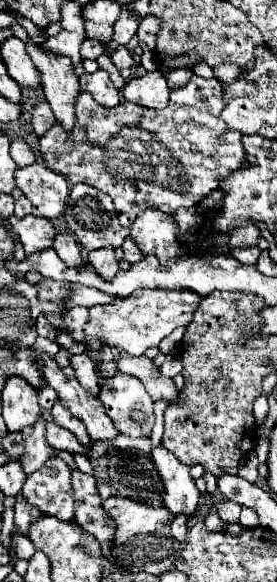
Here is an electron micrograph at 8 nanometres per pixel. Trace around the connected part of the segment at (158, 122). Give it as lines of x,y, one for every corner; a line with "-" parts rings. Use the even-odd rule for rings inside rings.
194,75
194,77
188,81
186,87
172,91
172,93
170,93
170,103
168,103
168,107
162,109
162,111
158,111
158,109
148,109
148,107
140,107
140,105
128,103
128,101
124,101
124,103
120,103
120,105
116,105
116,107
102,107
102,105
98,105
88,93
80,93
78,99
76,99
76,127
74,127
74,131
68,135
68,133
56,123
46,135
40,137
40,149
38,149
38,151
40,151
40,157
42,157
44,165
50,167
50,169
56,171
56,173
62,173
62,175
66,177
68,183
88,183
88,185
100,189
102,193
108,193
108,195
112,197
112,201
114,201
116,213
120,215
122,227
132,225
132,221
136,219
136,215
138,215
140,211
148,209
148,207
160,209
160,211
164,211
164,213
174,213
174,211
178,211
180,207
194,207
194,205
196,205
198,201
202,201
210,191
218,189
218,181
220,181
222,177
230,175
232,171
236,171
238,167
242,167
242,163
246,161
246,151
244,151
244,145
242,145
242,135
240,135
238,131
234,131
234,129
228,129
226,123
220,119
220,111
224,109
222,93
224,93
224,91
222,91
222,83
220,83
218,79
202,79
202,77
198,77
198,75

